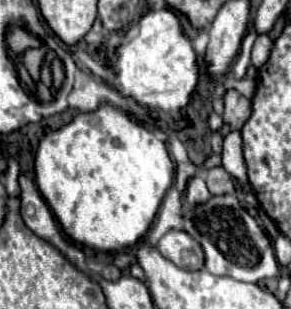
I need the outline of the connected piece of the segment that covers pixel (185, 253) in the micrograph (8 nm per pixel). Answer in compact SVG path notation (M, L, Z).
M171 229L169 233L165 233L159 239L157 249L163 257L173 261L181 269L197 271L203 269L205 265L205 255L201 245L183 229Z

